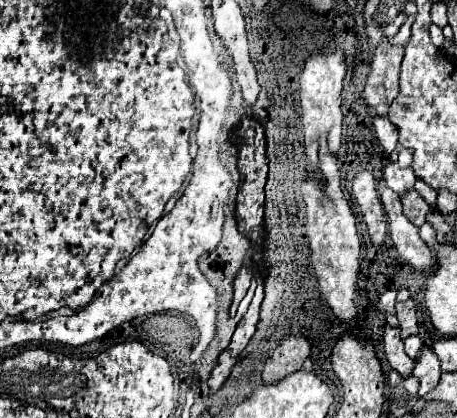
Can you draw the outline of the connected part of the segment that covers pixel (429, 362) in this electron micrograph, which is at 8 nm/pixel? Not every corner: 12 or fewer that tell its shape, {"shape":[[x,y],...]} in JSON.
{"shape":[[423,348],[413,376],[421,380],[419,396],[439,384],[441,366],[431,348]]}

